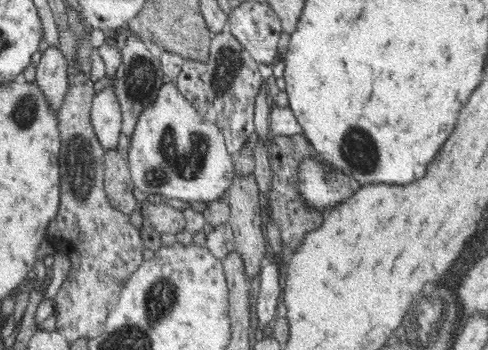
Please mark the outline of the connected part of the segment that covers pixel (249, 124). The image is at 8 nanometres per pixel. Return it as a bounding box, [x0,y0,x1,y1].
[177,29,265,157]

